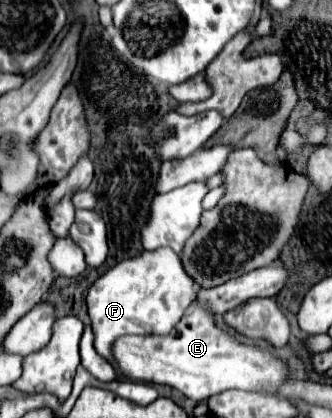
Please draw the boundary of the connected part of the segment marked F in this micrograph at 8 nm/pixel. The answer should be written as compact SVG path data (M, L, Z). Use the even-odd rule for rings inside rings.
M173 250L143 252L135 258L123 260L105 272L89 290L89 316L95 332L95 350L117 370L117 378L125 376L113 360L113 344L121 336L167 336L167 332L179 322L189 304L197 300L201 288L185 272L181 258Z

